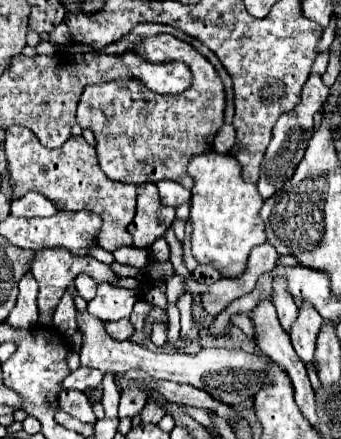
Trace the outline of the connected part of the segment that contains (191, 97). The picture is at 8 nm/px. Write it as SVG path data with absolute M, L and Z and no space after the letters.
M158 34L152 38L142 38L142 46L134 48L138 54L142 54L146 60L182 60L192 70L192 86L178 96L162 96L154 94L152 90L144 88L138 80L114 80L106 84L94 84L88 86L82 94L82 100L78 104L78 124L82 128L92 128L96 134L96 152L98 162L104 170L104 174L110 180L124 182L124 184L144 184L144 182L160 182L160 180L172 180L182 184L184 188L192 188L192 176L186 172L186 166L190 162L190 156L202 154L210 150L216 132L224 124L224 106L226 106L226 94L220 76L216 74L214 66L192 46L186 42Z

